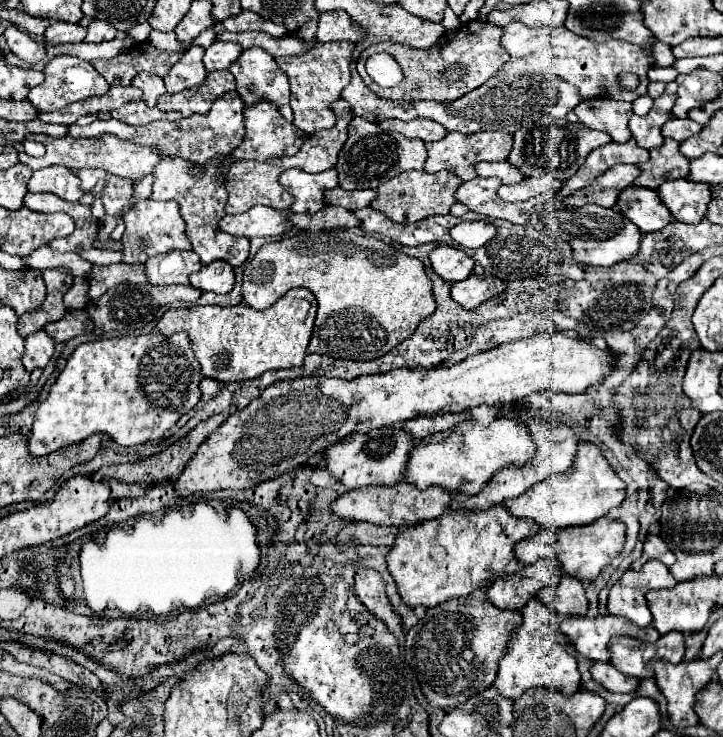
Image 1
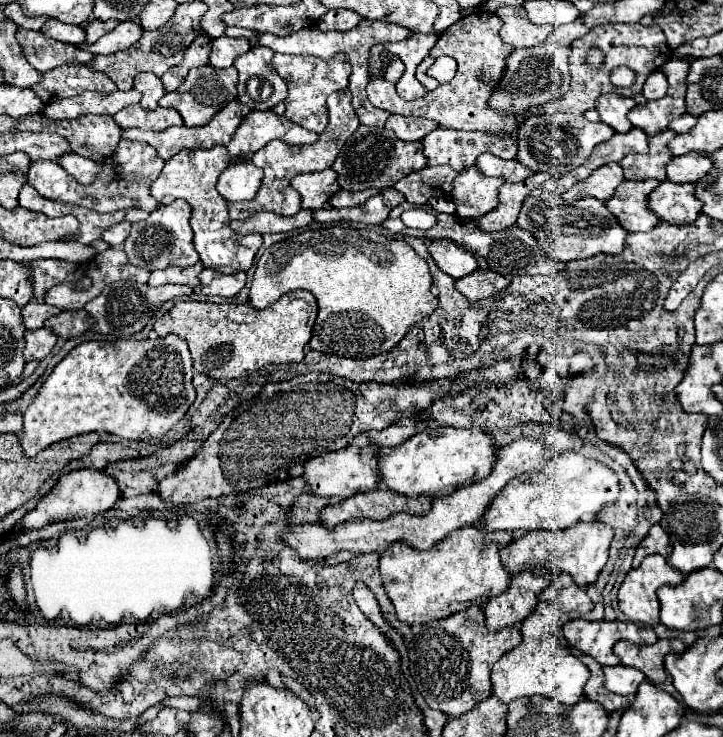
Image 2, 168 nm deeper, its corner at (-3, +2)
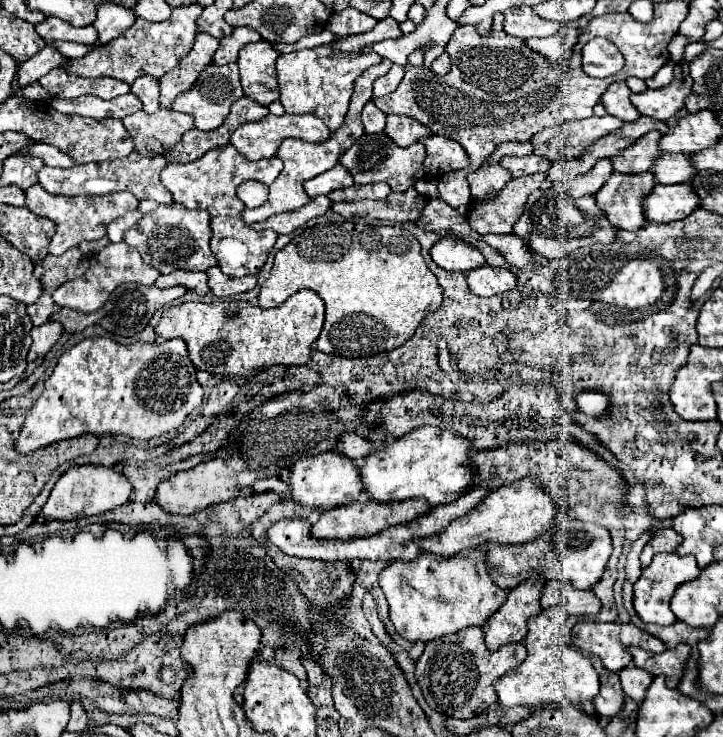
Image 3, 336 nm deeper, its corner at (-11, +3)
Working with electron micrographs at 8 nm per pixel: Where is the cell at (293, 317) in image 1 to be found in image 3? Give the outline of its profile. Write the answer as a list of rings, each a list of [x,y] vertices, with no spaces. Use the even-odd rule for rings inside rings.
[[[299,290],[281,306],[263,310],[245,300],[221,300],[215,304],[185,302],[163,310],[155,334],[181,338],[187,344],[191,362],[209,372],[251,378],[273,364],[307,364],[311,346],[317,340],[325,318],[325,304],[319,294]]]

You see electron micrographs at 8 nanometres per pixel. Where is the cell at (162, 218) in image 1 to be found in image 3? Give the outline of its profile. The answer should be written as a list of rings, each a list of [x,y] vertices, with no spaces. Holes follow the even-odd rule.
[[[177,202],[167,206],[159,204],[157,210],[145,214],[139,224],[125,232],[125,242],[135,248],[143,262],[159,270],[161,274],[171,274],[173,270],[201,270],[217,266],[217,260],[209,248],[211,222],[209,214],[203,210],[187,210]]]

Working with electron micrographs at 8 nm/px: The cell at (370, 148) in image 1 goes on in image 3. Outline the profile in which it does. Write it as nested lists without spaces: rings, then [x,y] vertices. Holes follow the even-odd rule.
[[[363,134],[339,158],[339,162],[353,174],[355,184],[385,182],[391,186],[393,192],[405,192],[417,180],[421,180],[425,176],[423,160],[425,160],[425,146],[421,142],[415,142],[413,146],[407,146],[407,148],[399,148],[385,134]]]

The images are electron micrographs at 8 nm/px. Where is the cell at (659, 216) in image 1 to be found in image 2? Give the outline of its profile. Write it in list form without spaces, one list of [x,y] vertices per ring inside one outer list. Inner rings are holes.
[[[655,179],[647,181],[623,181],[615,195],[605,203],[607,209],[619,219],[627,231],[651,231],[659,225],[659,215],[655,215],[649,205],[649,193],[659,185]]]

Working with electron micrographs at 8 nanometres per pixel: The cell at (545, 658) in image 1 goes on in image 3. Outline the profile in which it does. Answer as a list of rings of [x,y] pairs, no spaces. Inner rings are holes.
[[[563,606],[547,608],[529,620],[525,638],[525,662],[519,668],[507,672],[503,678],[495,680],[495,692],[501,706],[555,704],[561,698],[591,704],[591,700],[599,694],[599,674],[595,672],[591,660],[571,644],[567,622],[569,614],[563,610]]]

